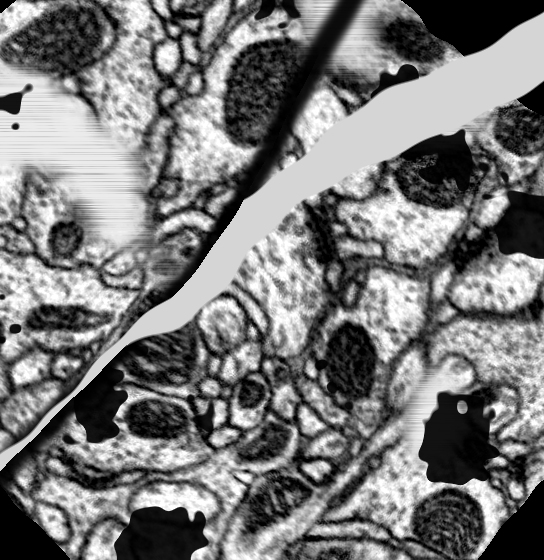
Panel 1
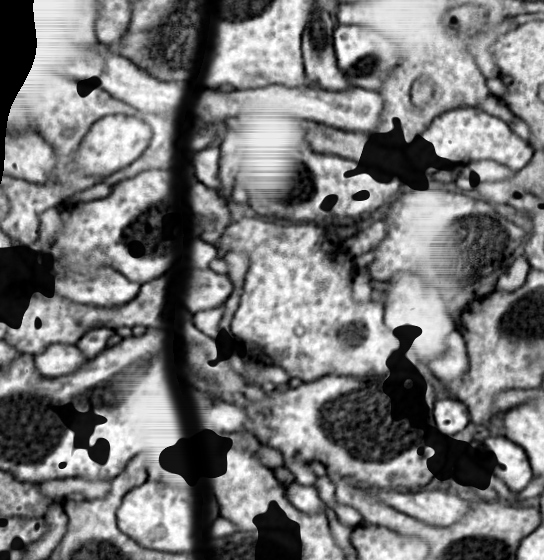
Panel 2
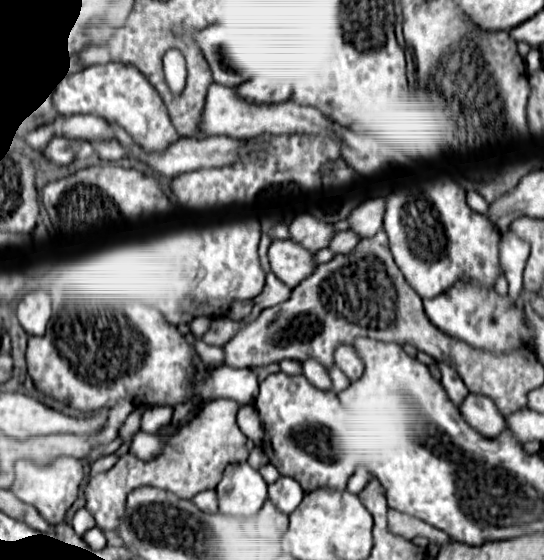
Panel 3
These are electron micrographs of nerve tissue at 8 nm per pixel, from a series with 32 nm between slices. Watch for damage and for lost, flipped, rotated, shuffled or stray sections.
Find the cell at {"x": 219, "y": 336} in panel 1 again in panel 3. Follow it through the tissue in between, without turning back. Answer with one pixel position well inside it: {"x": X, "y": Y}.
{"x": 287, "y": 262}

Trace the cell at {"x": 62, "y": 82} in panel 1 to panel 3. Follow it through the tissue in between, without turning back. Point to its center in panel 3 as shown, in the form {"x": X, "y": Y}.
{"x": 205, "y": 501}

